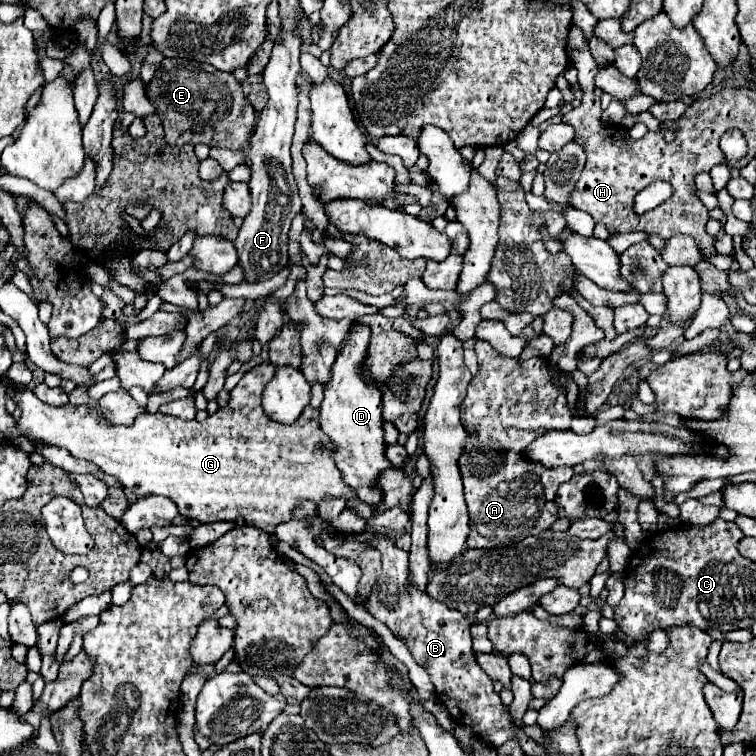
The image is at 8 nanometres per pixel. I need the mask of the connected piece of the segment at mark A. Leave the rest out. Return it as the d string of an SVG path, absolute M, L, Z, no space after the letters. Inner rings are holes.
M488 342L474 346L480 370L468 384L468 396L460 406L460 418L468 442L458 458L464 480L464 494L470 512L468 548L496 548L520 542L528 534L540 534L550 528L556 514L556 490L572 478L572 468L562 466L544 470L536 462L524 462L520 452L552 428L568 430L572 412L566 406L564 392L550 380L540 358L518 362L498 356Z

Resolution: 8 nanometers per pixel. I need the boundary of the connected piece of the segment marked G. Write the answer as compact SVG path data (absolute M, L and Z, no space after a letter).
M260 364L254 370L246 372L242 380L236 384L236 388L230 392L228 406L220 406L204 422L196 422L196 420L186 422L182 418L160 414L160 412L156 414L144 412L136 418L132 426L108 426L96 408L70 406L70 404L56 408L40 402L32 390L16 388L14 400L22 408L18 428L28 438L42 440L58 448L66 448L72 456L94 462L106 474L116 476L118 482L124 488L132 490L138 498L150 496L150 494L170 498L172 502L176 502L180 514L190 516L202 524L220 522L220 520L236 522L236 518L242 516L248 526L256 526L272 534L280 522L288 522L292 518L292 512L298 502L304 502L304 500L320 502L326 496L344 498L348 502L346 508L354 510L364 520L370 520L382 514L384 510L390 510L392 506L400 506L406 512L408 506L412 504L414 484L412 484L412 478L402 468L388 468L380 472L378 486L382 492L382 500L378 506L360 504L354 490L344 484L340 470L332 460L334 446L332 442L328 442L328 436L320 430L316 408L308 406L294 424L282 424L268 418L268 414L264 414L260 404L260 392L270 382L272 374L274 374L272 364Z

